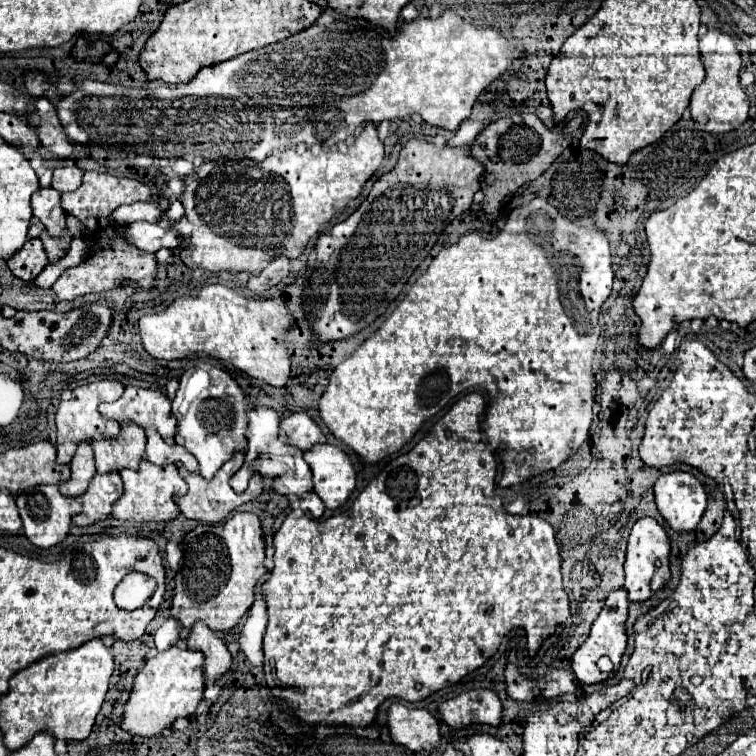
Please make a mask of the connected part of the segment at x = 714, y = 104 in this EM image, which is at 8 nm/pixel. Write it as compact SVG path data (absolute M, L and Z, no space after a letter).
M709 30L699 42L699 56L705 66L705 80L699 84L691 98L691 118L697 124L697 130L709 134L727 134L737 130L749 116L749 98L739 84L741 54L735 48L735 42L729 34L721 30Z

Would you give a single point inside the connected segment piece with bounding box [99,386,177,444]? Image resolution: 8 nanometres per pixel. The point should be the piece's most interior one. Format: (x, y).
(147, 408)

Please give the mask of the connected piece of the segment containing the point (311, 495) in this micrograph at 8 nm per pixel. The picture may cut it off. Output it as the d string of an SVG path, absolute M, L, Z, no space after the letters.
M307 492L301 496L301 508L303 508L303 512L311 514L313 518L321 518L325 512L325 504L321 502L321 498L315 492Z

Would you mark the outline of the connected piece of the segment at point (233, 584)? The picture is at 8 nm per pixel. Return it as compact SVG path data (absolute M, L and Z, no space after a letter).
M235 512L229 520L219 524L199 524L193 532L183 538L183 558L179 562L179 570L175 574L175 594L171 602L169 614L179 620L179 624L187 630L193 628L195 622L205 622L213 632L231 630L251 608L255 584L267 574L263 566L265 560L265 542L259 518L251 512Z

